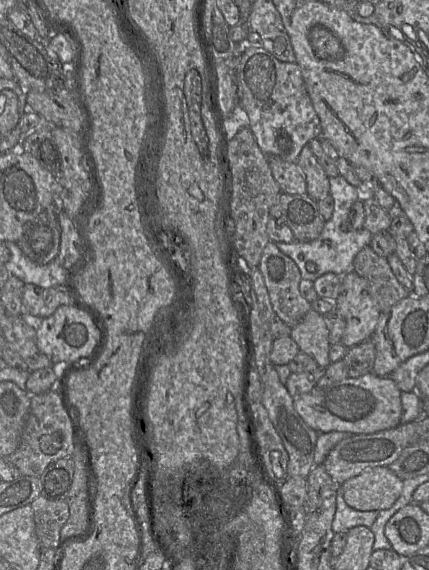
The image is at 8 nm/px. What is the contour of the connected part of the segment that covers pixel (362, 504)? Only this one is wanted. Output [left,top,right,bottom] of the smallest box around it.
[342,466,403,511]

